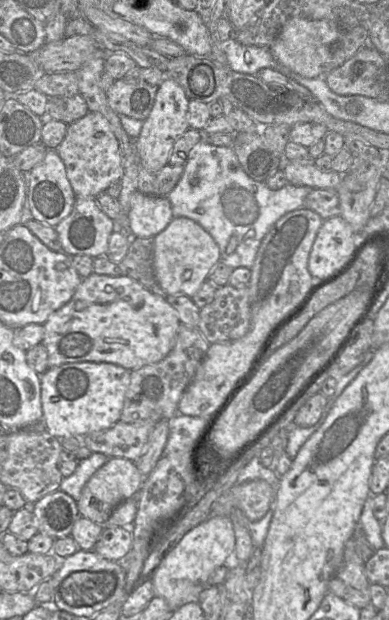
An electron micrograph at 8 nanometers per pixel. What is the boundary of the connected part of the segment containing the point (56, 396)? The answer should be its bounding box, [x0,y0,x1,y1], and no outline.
[41,362,131,436]

